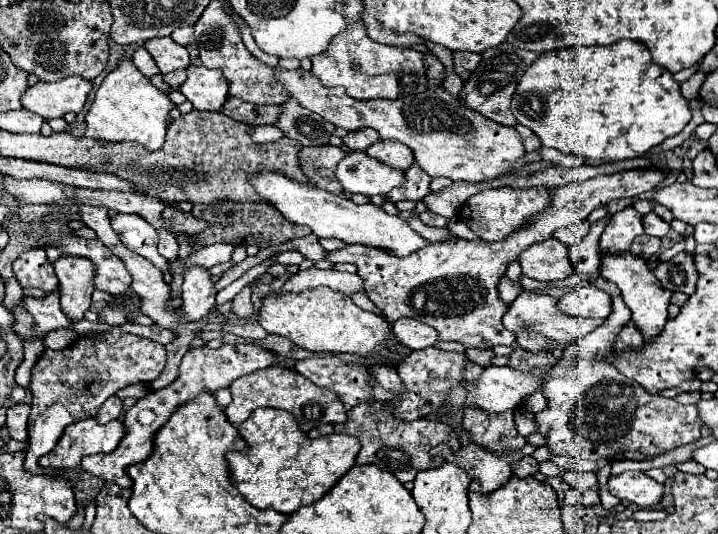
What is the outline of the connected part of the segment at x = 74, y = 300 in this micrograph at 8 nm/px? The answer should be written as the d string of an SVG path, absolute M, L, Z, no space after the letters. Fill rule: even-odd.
M60 255L54 261L54 269L60 281L60 307L70 321L84 319L92 303L94 291L94 265L86 257Z

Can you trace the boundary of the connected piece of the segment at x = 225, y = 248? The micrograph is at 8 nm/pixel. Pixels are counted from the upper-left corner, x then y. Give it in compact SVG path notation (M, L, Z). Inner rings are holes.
M216 243L210 247L202 247L184 261L184 269L188 269L190 265L214 267L218 263L226 263L226 261L230 261L232 251L234 251L234 245L230 245L230 243Z

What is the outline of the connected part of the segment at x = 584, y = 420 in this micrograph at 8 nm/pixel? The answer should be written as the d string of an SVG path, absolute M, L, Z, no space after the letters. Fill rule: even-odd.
M618 295L612 299L610 317L586 339L566 349L560 363L544 377L542 393L548 405L536 415L536 421L554 455L584 453L590 461L644 461L700 439L702 421L698 421L696 405L680 405L674 399L650 395L610 365L614 337L628 321L630 309Z

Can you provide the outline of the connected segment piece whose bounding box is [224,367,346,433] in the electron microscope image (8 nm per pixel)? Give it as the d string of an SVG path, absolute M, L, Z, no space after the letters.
M266 367L262 371L254 371L250 375L244 375L236 379L230 385L232 393L232 403L226 407L226 417L230 423L244 423L250 413L258 407L278 407L286 409L296 415L298 427L308 433L310 429L322 425L322 423L344 423L346 421L346 409L342 401L328 389L322 389L314 385L310 379L302 377L300 373L292 369L282 369L282 367Z

